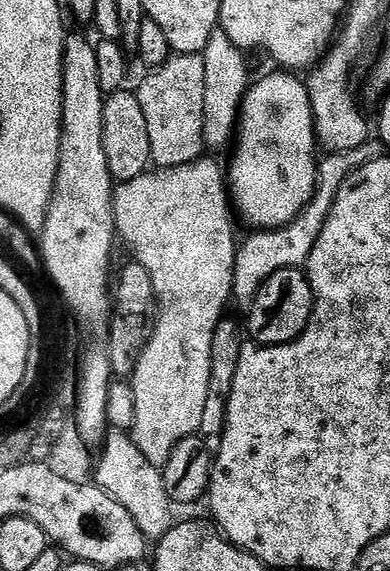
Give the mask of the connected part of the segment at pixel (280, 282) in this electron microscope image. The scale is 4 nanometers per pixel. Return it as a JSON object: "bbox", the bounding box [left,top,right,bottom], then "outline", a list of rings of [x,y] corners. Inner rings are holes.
{"bbox":[247,267,313,347],"outline":[[[288,267],[279,269],[279,273],[271,273],[259,289],[252,307],[248,308],[247,315],[247,335],[254,344],[278,347],[297,339],[307,329],[313,316],[313,290],[308,274],[300,267]]]}

